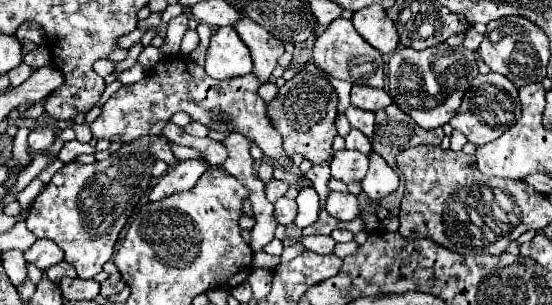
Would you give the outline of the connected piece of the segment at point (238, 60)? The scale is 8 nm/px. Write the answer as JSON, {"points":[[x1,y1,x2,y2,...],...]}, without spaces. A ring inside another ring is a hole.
{"points":[[229,26,219,28,211,36,211,44,205,58,205,72,215,80,227,80,251,74,253,62,249,50]]}

